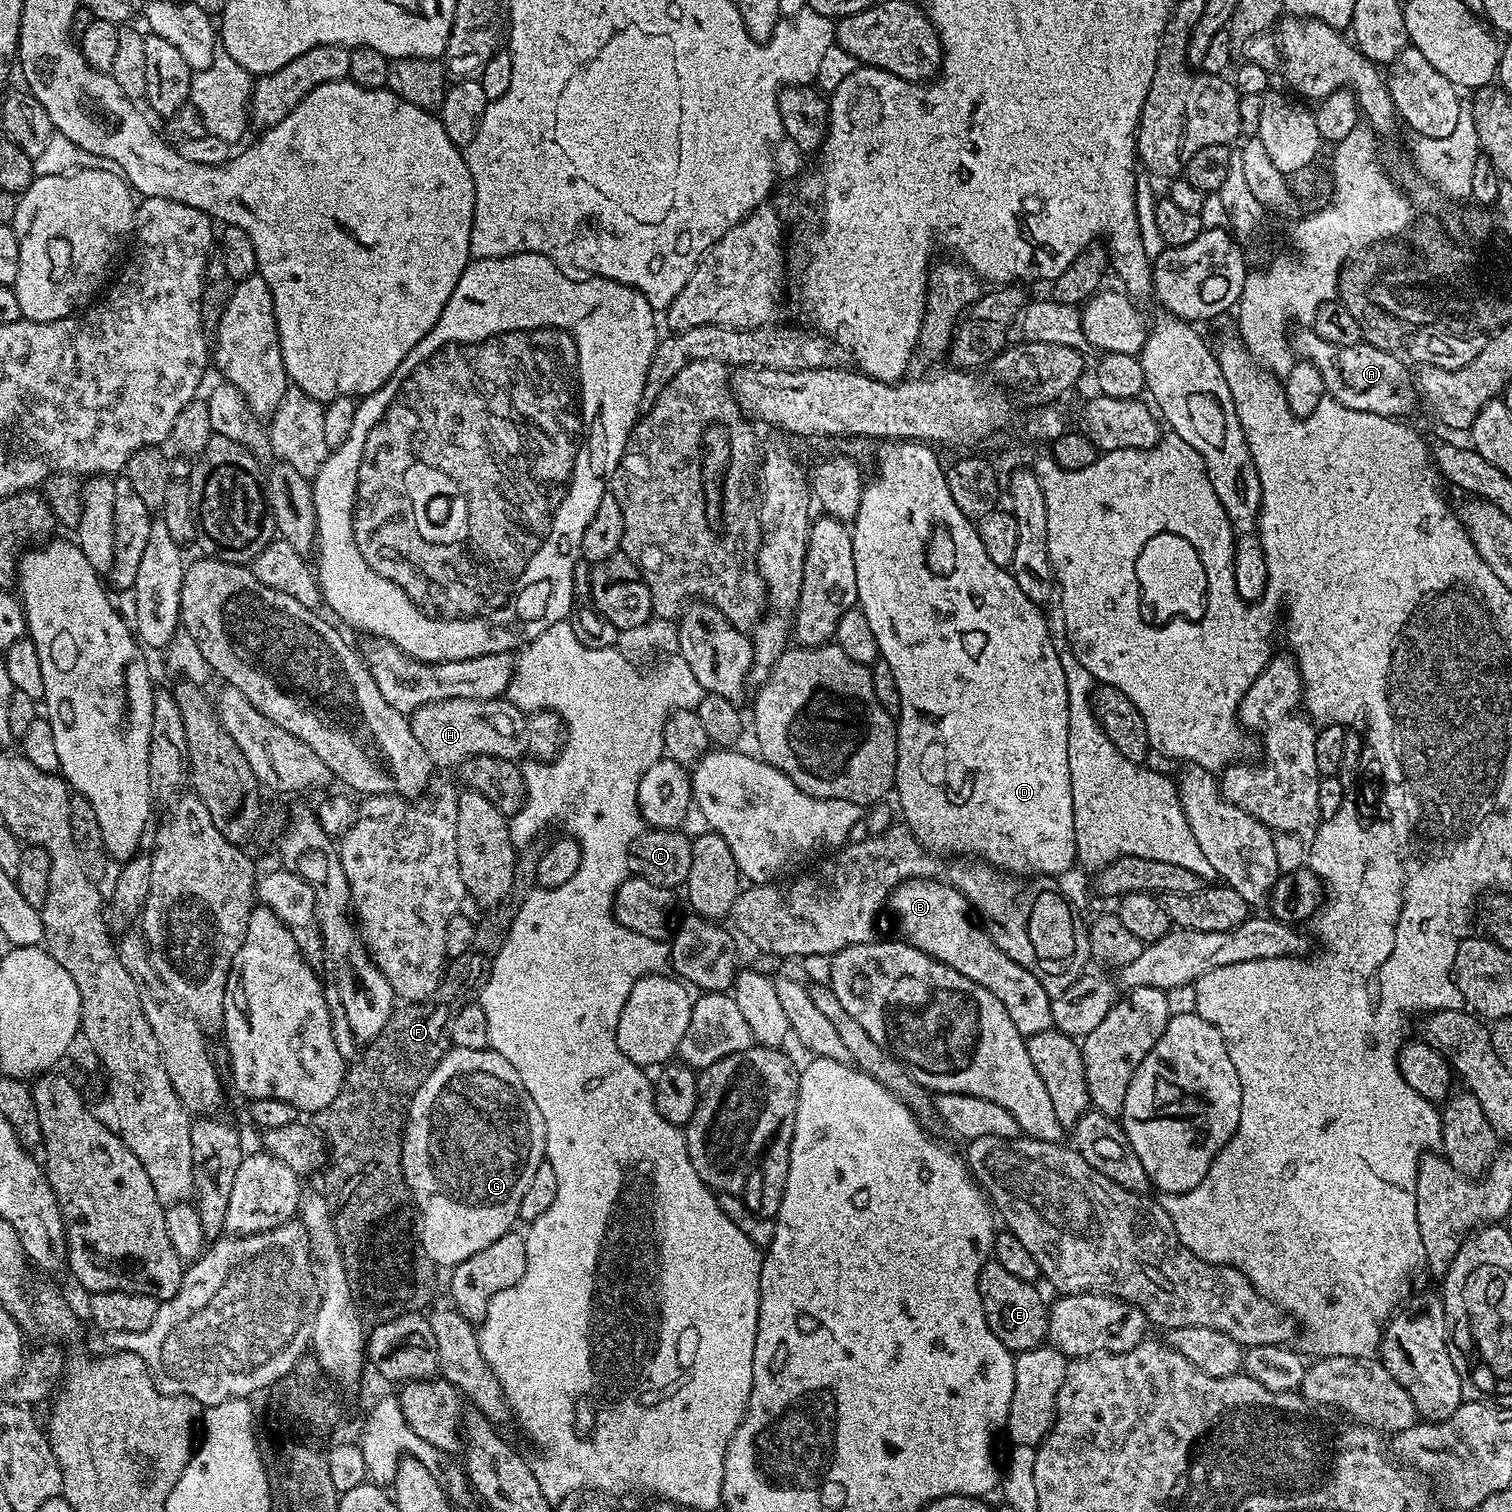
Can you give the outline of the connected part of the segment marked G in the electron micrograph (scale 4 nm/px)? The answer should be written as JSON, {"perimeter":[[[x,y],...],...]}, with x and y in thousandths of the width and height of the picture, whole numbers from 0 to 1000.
{"perimeter":[[[297,692],[296,696],[291,701],[291,704],[279,716],[279,718],[272,725],[272,731],[270,733],[270,739],[267,742],[267,755],[266,755],[266,774],[268,784],[271,789],[271,793],[275,797],[277,802],[278,821],[281,829],[289,837],[301,837],[308,835],[311,829],[316,829],[316,827],[321,827],[324,821],[329,821],[332,816],[339,814],[344,804],[345,790],[348,790],[351,782],[355,775],[356,771],[360,769],[361,765],[361,745],[358,742],[358,737],[356,737],[356,731],[353,726],[345,718],[345,713],[343,713],[343,708],[332,700],[332,697],[323,693],[319,694],[308,694],[308,693]]]}

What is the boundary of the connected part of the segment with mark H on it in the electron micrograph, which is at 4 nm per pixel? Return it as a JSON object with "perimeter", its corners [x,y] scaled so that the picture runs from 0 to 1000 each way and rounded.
{"perimeter":[[[295,462],[284,464],[272,472],[271,478],[276,493],[282,496],[289,509],[301,509],[312,500],[329,500],[342,504],[349,501],[353,503],[363,503],[372,494],[372,477],[368,472],[362,470],[349,472],[335,462]]]}

